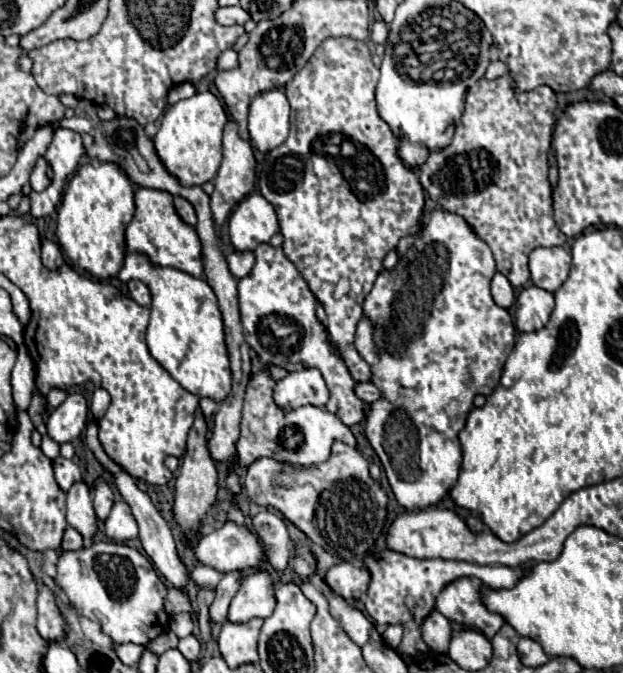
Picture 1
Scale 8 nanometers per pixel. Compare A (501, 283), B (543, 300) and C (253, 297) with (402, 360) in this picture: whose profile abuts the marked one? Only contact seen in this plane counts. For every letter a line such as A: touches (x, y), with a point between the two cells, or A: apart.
A: touches (493, 297)
B: touches (514, 325)
C: touches (364, 415)

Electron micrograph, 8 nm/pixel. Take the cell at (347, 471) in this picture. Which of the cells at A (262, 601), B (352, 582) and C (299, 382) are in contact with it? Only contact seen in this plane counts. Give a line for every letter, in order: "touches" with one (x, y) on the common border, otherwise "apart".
A: apart
B: touches (345, 561)
C: apart

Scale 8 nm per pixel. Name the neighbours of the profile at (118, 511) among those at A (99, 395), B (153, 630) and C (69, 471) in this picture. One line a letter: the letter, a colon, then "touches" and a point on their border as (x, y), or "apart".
A: apart
B: touches (117, 541)
C: apart

